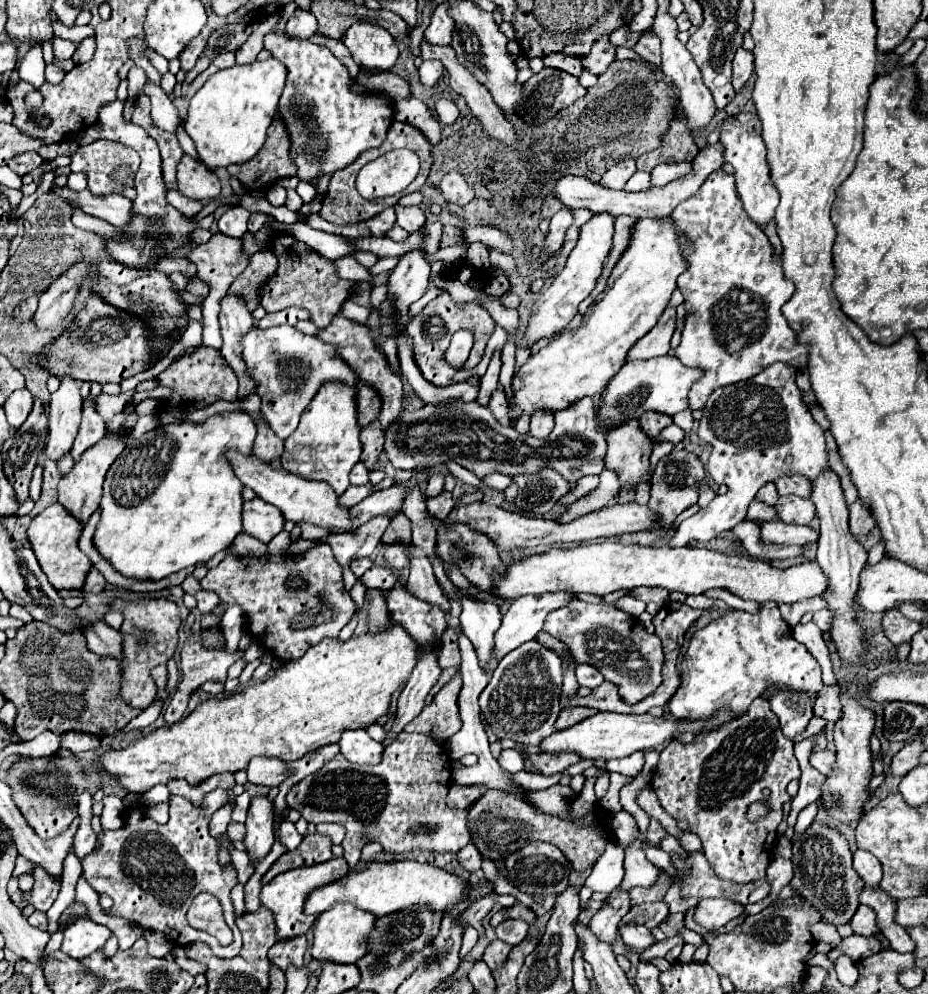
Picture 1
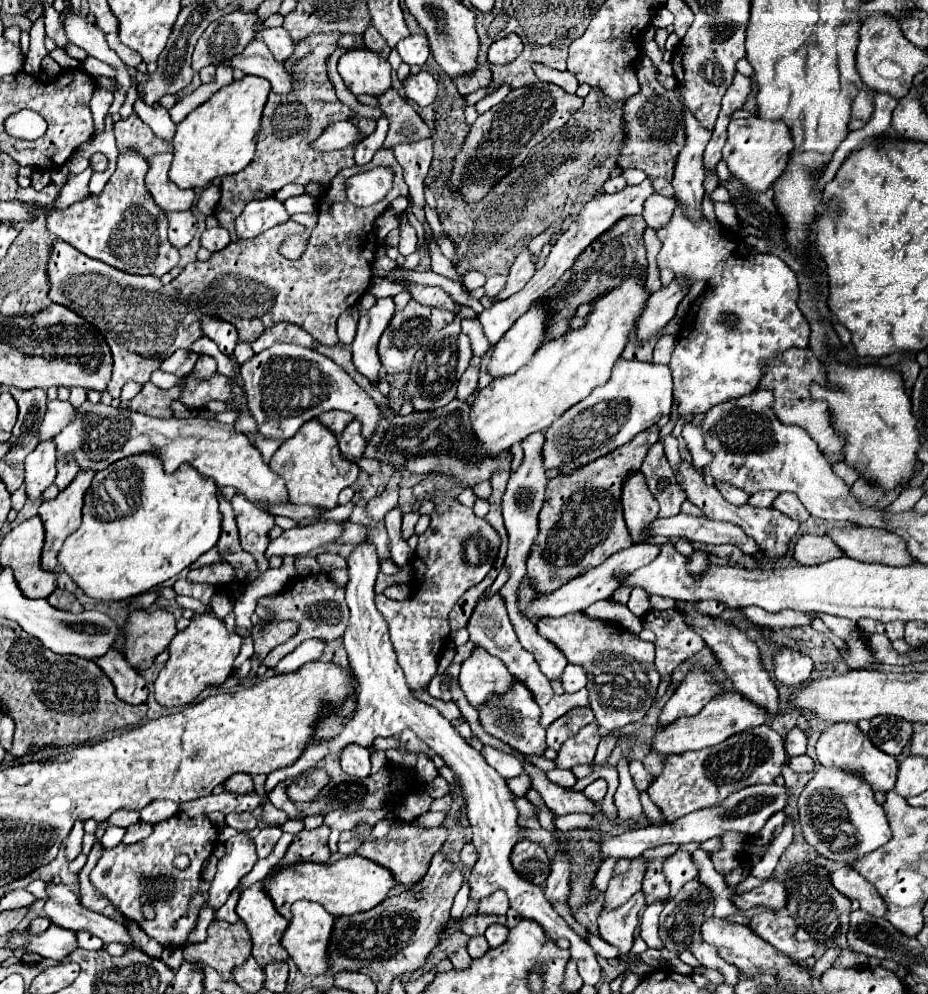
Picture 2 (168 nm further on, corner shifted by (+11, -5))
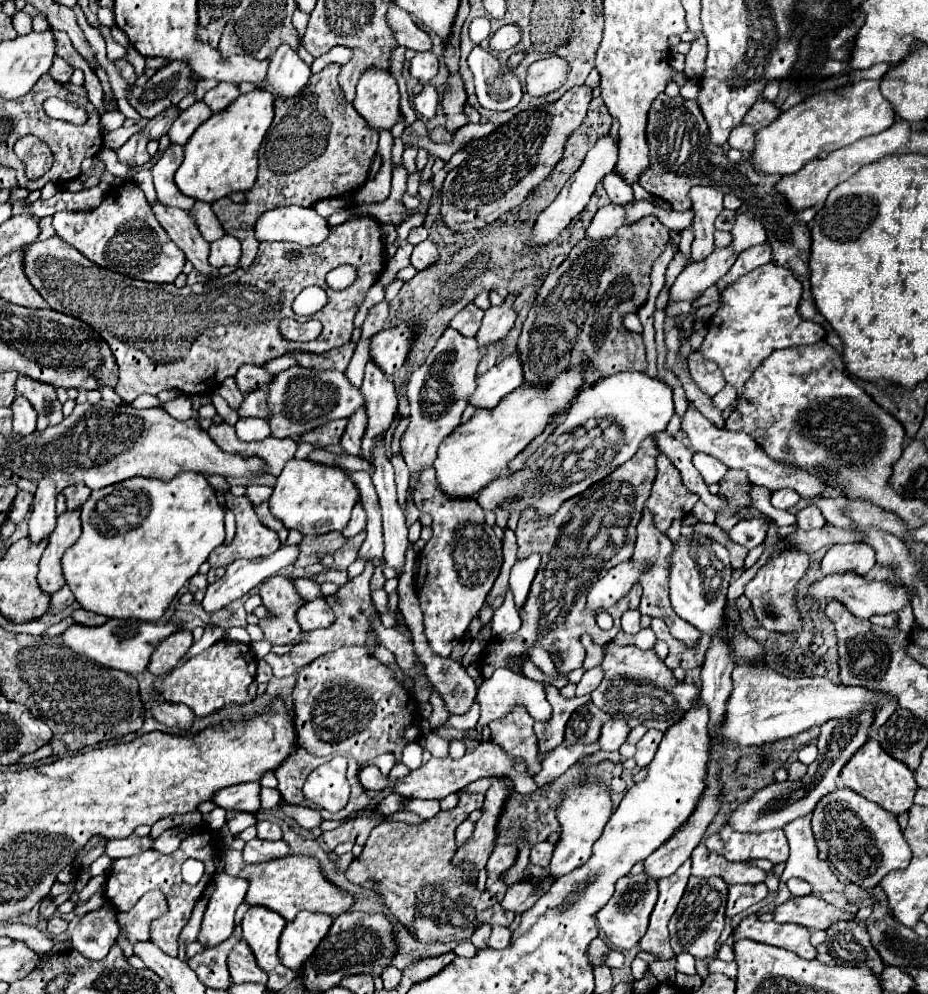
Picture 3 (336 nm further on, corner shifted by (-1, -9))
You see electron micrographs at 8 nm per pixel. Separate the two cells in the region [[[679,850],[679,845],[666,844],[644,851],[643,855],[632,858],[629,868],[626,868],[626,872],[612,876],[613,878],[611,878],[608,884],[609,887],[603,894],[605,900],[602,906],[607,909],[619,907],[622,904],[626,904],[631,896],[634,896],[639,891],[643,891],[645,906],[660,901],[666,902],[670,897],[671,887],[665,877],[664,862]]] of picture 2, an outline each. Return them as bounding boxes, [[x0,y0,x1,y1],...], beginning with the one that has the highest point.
[[642,844,679,906],[602,855,646,909]]

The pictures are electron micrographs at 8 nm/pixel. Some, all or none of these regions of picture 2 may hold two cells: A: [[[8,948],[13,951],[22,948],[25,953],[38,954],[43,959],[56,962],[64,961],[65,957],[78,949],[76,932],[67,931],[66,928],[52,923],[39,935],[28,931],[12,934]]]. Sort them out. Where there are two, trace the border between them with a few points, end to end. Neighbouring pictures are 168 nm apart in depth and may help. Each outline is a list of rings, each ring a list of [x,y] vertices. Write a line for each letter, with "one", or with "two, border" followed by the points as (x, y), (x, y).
A: one

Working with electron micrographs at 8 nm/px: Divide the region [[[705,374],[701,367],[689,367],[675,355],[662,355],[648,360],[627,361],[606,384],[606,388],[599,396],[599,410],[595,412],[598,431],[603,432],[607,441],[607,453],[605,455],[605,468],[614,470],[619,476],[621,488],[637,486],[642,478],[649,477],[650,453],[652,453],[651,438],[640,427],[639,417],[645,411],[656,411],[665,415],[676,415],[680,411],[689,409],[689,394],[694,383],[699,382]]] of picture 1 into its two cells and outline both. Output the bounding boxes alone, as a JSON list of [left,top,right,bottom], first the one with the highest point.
[[595,355,705,432],[603,419,652,488]]

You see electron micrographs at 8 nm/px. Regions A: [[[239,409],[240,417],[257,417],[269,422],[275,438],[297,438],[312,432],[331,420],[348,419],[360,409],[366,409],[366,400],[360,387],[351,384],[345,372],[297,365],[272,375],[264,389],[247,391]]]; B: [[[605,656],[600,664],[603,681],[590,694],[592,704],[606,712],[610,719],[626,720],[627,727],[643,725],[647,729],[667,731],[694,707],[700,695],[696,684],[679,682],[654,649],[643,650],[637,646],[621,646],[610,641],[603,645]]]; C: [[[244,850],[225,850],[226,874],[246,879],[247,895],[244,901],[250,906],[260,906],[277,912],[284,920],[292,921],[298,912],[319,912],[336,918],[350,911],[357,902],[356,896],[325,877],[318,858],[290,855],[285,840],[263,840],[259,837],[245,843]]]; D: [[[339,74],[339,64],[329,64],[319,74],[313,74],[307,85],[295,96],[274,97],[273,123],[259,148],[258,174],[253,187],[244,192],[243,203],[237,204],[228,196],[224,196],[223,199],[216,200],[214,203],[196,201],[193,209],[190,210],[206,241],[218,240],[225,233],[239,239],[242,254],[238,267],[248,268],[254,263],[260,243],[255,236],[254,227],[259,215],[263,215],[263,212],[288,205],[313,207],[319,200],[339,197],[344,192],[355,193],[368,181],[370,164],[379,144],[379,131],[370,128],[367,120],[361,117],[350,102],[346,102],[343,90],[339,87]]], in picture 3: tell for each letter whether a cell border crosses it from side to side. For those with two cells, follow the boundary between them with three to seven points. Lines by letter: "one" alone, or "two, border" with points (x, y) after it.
A: two, border (264, 389), (266, 393), (265, 404), (268, 411), (266, 418)
B: one
C: two, border (242, 852), (242, 858), (251, 864), (289, 855)
D: two, border (212, 203), (212, 211), (225, 232)

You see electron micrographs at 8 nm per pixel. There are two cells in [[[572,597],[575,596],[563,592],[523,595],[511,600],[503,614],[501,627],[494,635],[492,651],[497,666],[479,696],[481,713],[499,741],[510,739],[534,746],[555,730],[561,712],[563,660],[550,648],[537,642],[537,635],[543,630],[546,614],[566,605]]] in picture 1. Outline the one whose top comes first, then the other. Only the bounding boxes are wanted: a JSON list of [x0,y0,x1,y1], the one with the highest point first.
[[493,592,575,662],[479,639,563,745]]

